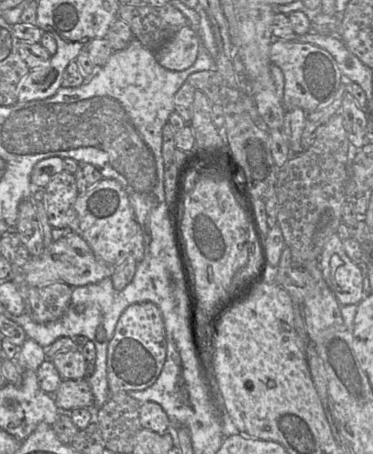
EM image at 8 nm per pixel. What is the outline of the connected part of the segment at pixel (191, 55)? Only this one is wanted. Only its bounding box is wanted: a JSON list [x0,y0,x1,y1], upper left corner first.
[155,26,199,71]

